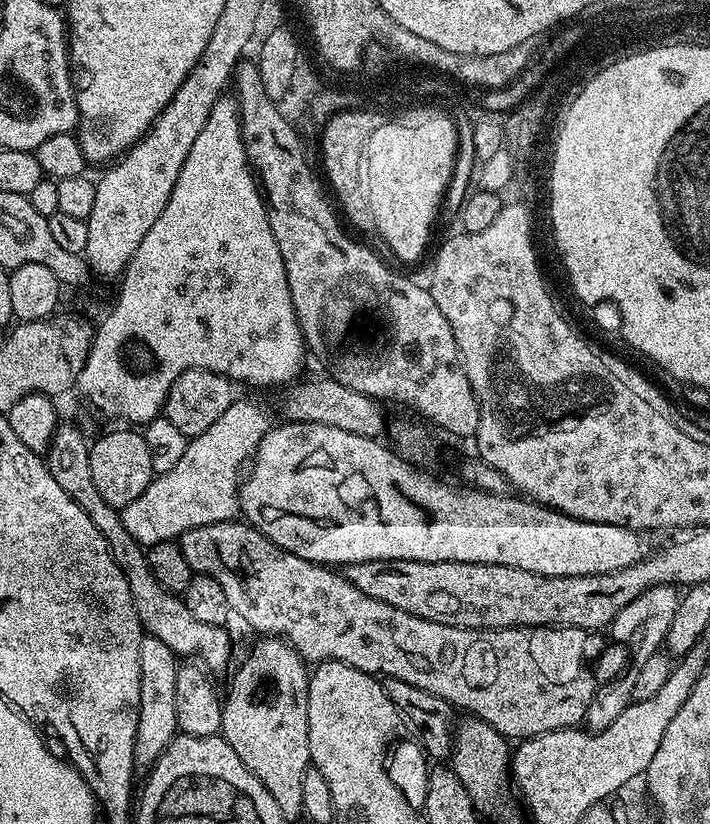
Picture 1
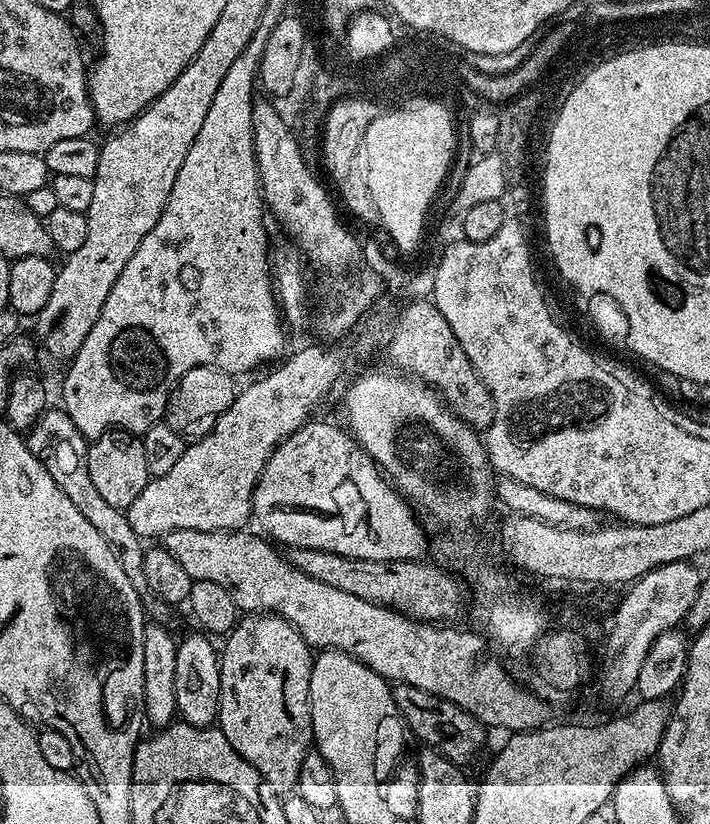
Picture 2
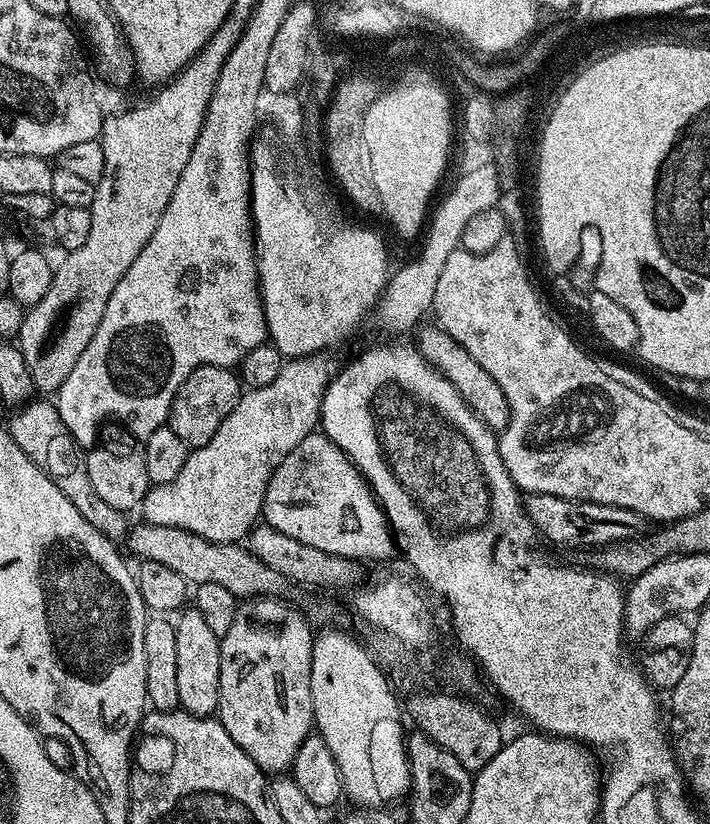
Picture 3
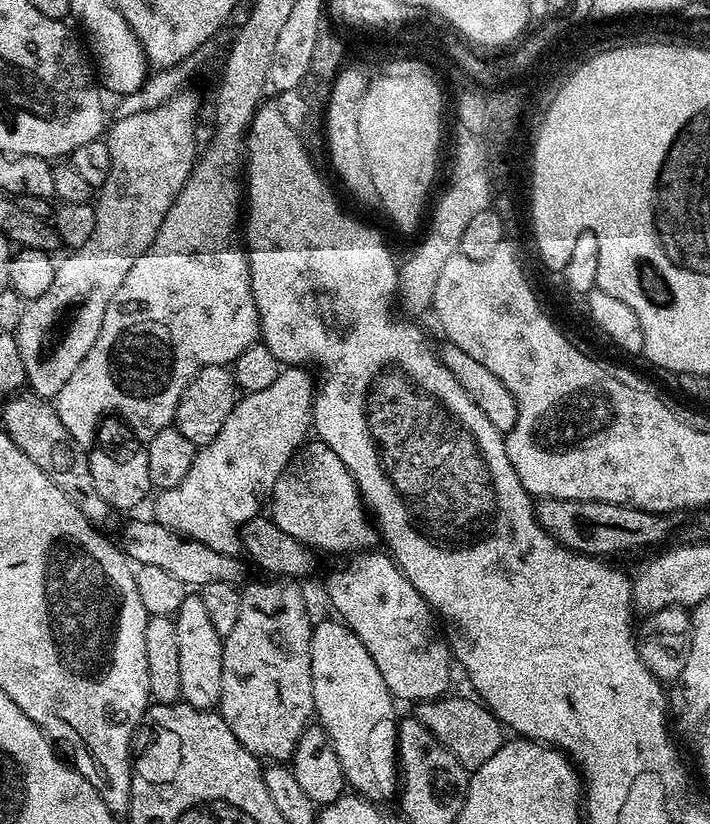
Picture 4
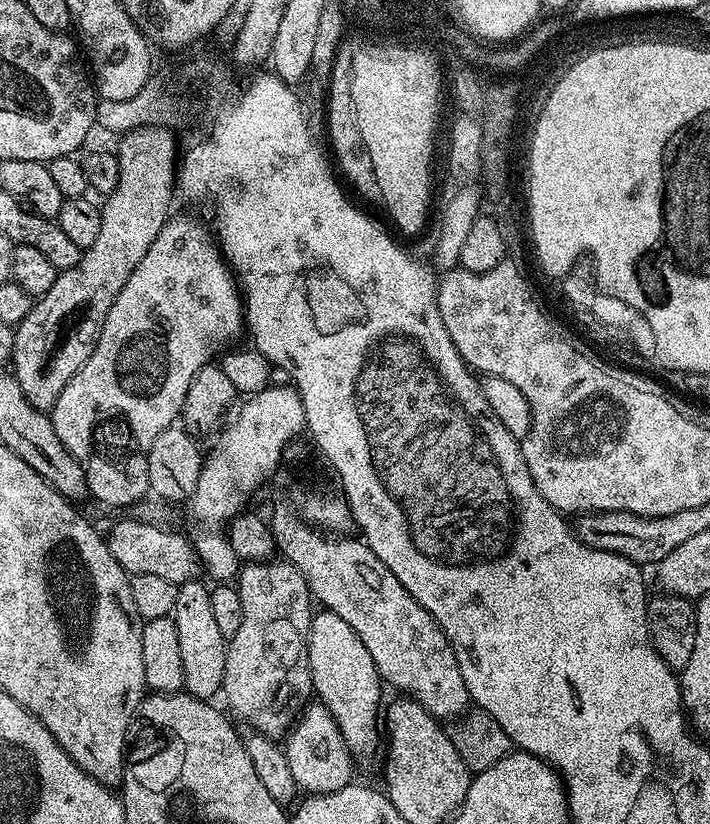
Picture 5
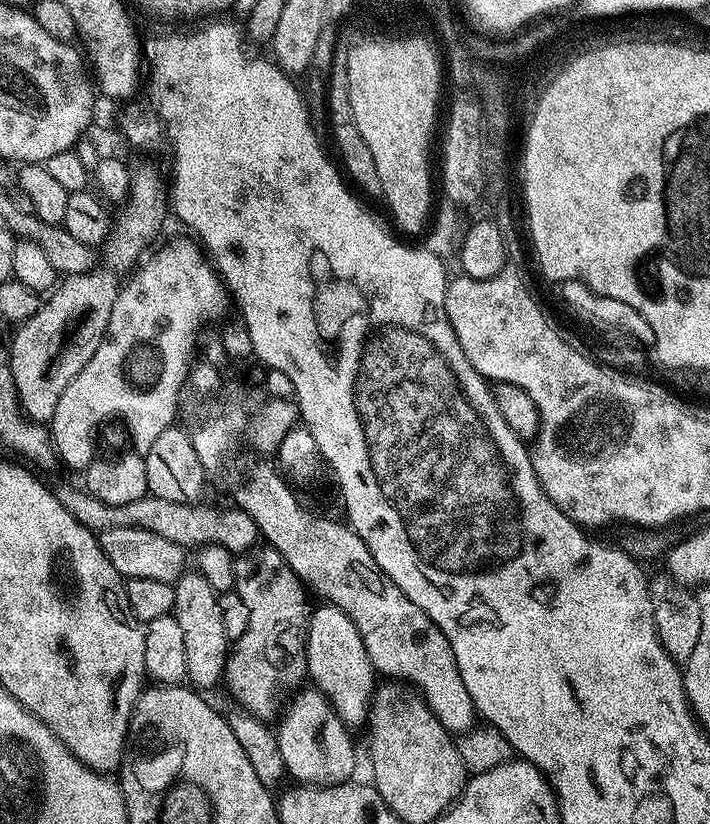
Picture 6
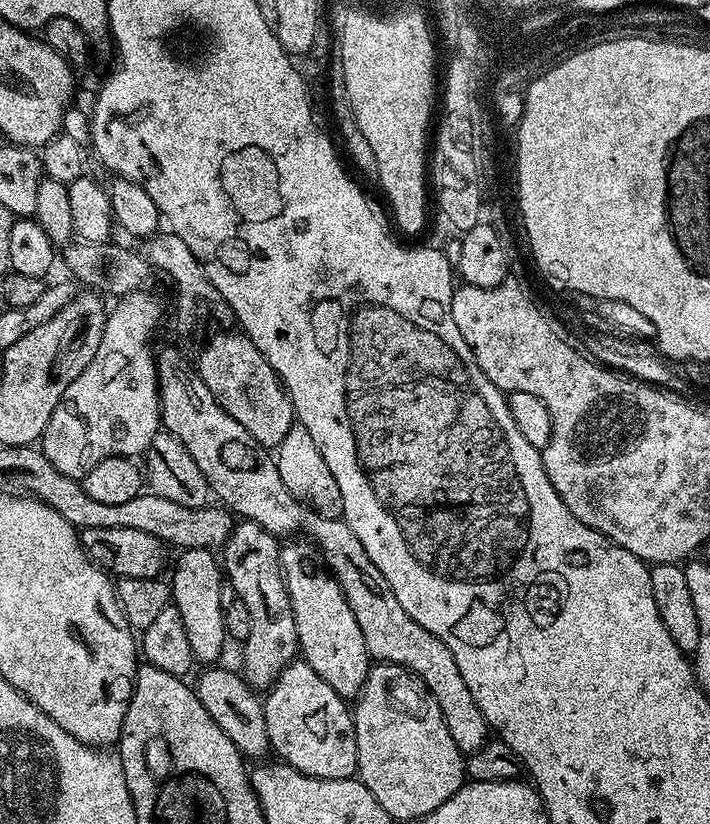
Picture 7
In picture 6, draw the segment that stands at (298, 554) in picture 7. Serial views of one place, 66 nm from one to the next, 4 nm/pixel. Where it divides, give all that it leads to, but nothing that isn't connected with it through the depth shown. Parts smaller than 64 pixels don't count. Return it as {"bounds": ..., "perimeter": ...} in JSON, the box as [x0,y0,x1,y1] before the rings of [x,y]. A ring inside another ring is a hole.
{"bounds":[306,603,378,726],"perimeter":[[[321,603],[317,612],[308,617],[306,633],[306,651],[308,654],[307,675],[312,676],[311,683],[332,703],[332,708],[349,726],[363,725],[368,719],[368,709],[372,702],[372,694],[378,687],[378,673],[372,667],[370,654],[366,654],[366,646],[362,646],[362,638],[334,604]]]}

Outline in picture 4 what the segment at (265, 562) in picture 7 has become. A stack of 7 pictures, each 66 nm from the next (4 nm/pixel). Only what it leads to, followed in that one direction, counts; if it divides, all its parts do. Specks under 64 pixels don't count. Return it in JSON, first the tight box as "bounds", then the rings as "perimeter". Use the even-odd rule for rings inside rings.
{"bounds":[218,578,314,762],"perimeter":[[[264,578],[261,584],[252,584],[247,589],[243,589],[240,598],[240,609],[238,610],[238,623],[234,625],[234,630],[223,637],[224,649],[222,650],[222,694],[218,711],[221,718],[234,730],[234,738],[250,750],[250,754],[264,762],[288,762],[292,755],[296,753],[298,742],[302,738],[305,728],[309,727],[310,721],[314,716],[314,690],[312,689],[312,659],[310,650],[312,649],[312,630],[314,620],[308,617],[308,608],[304,605],[304,592],[300,589],[299,583],[293,582],[287,578]]]}

